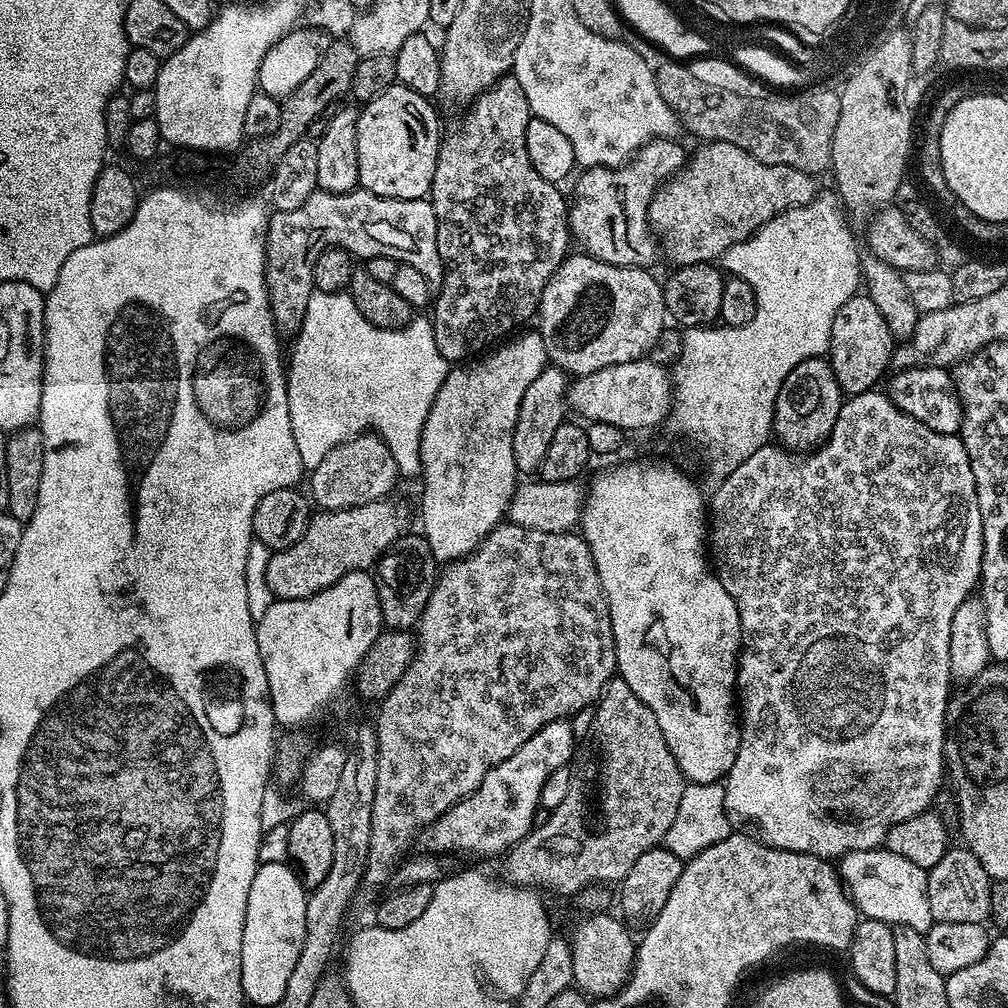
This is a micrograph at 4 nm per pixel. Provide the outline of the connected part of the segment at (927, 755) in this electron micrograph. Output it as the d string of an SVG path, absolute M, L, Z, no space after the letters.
M873 390L863 392L857 396L849 396L845 399L838 414L838 422L834 422L834 430L828 439L819 448L800 454L775 443L769 442L763 448L754 450L742 466L733 470L725 480L715 485L716 493L710 496L710 556L714 561L716 577L726 586L730 598L738 606L738 618L740 619L740 635L742 637L742 651L736 666L736 687L738 689L738 719L740 721L740 745L738 746L738 758L734 758L734 766L729 770L724 784L724 792L732 792L732 796L740 796L744 792L744 800L732 800L732 808L743 813L746 822L754 822L761 828L763 839L773 848L801 852L811 856L825 858L842 858L848 851L858 849L881 847L886 834L898 822L906 822L906 818L914 818L914 814L929 811L933 807L932 799L940 788L940 779L946 776L944 763L944 715L948 713L948 701L950 691L948 687L954 684L950 674L950 621L958 611L958 606L967 596L973 595L980 579L980 567L982 566L982 554L984 543L982 542L982 510L978 510L978 494L974 486L974 470L970 458L966 454L966 446L960 441L959 435L947 436L930 430L922 422L910 418L898 406L894 406L892 399L883 391Z

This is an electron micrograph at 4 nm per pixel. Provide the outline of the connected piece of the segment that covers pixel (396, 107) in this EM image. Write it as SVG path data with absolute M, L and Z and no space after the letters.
M399 82L392 84L382 94L378 94L372 100L367 101L360 108L360 117L358 118L358 174L360 175L359 187L366 192L373 192L375 196L385 196L386 198L394 198L395 200L423 200L431 193L432 181L437 179L438 154L440 153L440 141L442 139L442 131L440 132L440 120L436 117L436 108L432 105L433 101L427 96L418 94L414 90L410 90Z

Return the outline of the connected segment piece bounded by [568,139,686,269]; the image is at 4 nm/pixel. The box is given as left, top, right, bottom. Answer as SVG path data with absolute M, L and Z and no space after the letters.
M675 139L652 140L645 144L631 161L619 168L590 168L581 171L575 177L576 189L570 192L570 207L568 210L568 226L573 237L580 239L583 251L596 260L601 260L623 268L647 269L648 264L658 256L658 241L650 225L648 225L648 207L652 195L665 180L671 180L686 163L686 151Z

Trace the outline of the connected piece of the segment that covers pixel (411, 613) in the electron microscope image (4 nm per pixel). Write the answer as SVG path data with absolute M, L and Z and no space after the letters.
M405 534L392 543L387 552L380 557L374 568L374 579L378 590L378 602L380 613L384 619L383 627L388 630L412 630L417 627L426 610L426 602L430 602L430 594L434 590L438 579L438 562L430 550L430 546L424 541L423 535Z

